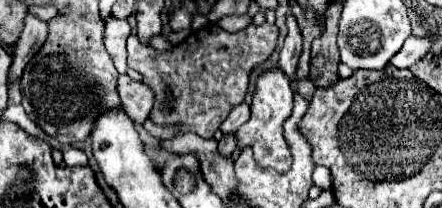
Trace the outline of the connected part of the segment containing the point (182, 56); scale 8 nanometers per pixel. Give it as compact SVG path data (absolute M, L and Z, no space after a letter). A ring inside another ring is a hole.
M249 24L245 30L239 32L225 32L219 26L205 26L197 32L191 32L181 44L173 50L159 52L149 46L143 46L135 34L127 40L129 52L129 68L143 74L143 82L155 90L155 108L151 112L151 120L155 124L179 124L181 132L195 132L201 138L213 138L215 130L221 126L229 108L243 102L247 86L249 86L249 72L255 64L265 62L271 52L275 50L277 42L277 26L263 24L253 26ZM165 84L169 84L173 92L173 112L163 112L161 102L165 100Z

